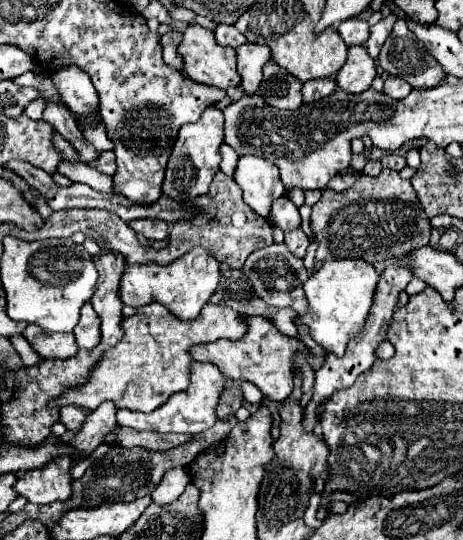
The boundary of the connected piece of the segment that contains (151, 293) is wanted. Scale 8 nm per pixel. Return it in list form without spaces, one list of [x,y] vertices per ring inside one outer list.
[[[192,248],[190,252],[186,252],[184,256],[180,256],[178,260],[166,266],[160,266],[154,262],[128,266],[120,278],[118,296],[122,304],[134,306],[134,308],[158,302],[166,306],[176,318],[194,320],[200,314],[202,306],[210,300],[212,292],[218,286],[218,280],[220,280],[220,262],[208,250]]]

